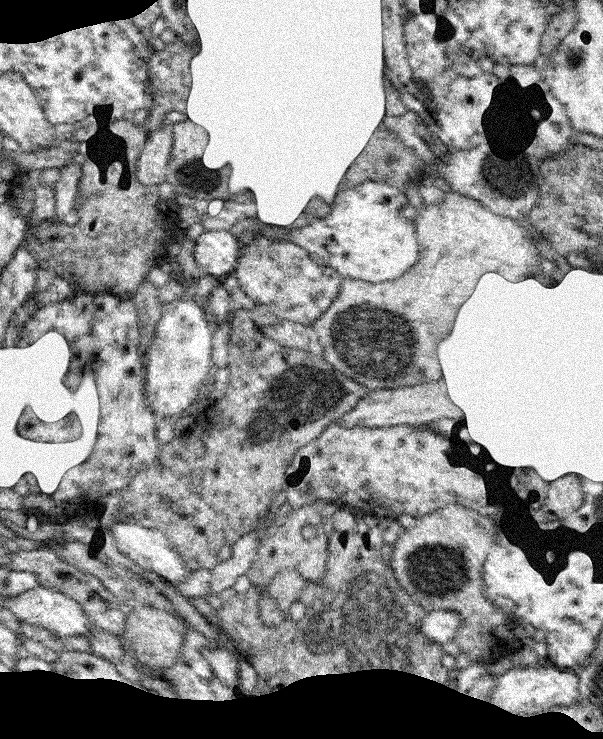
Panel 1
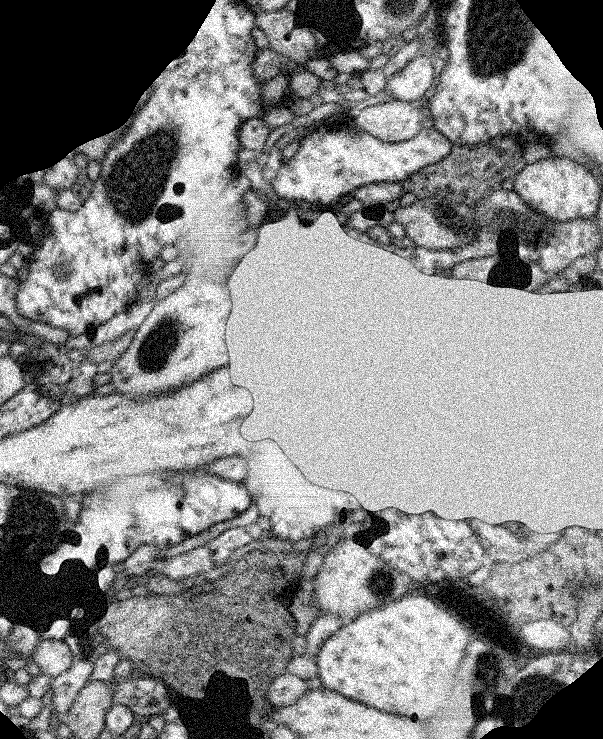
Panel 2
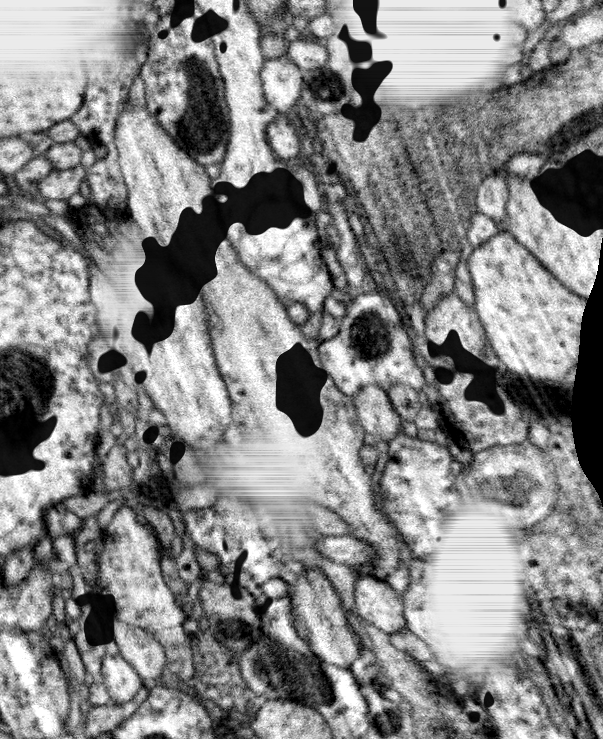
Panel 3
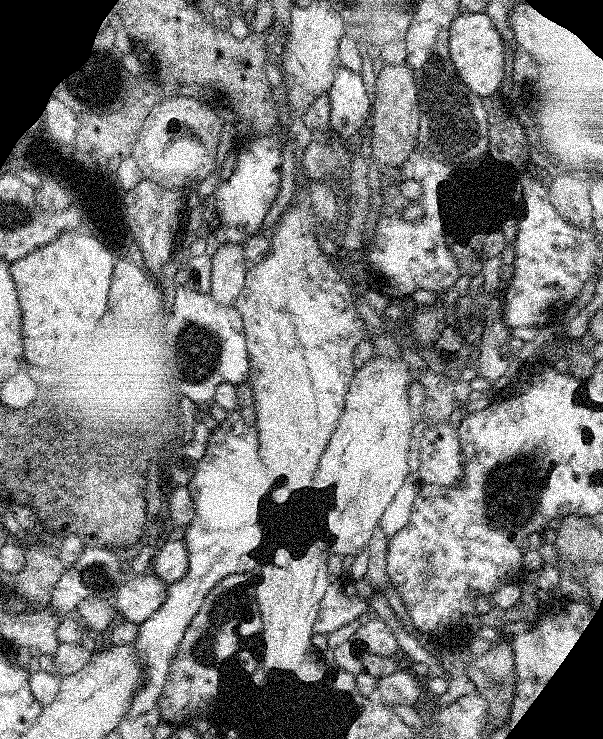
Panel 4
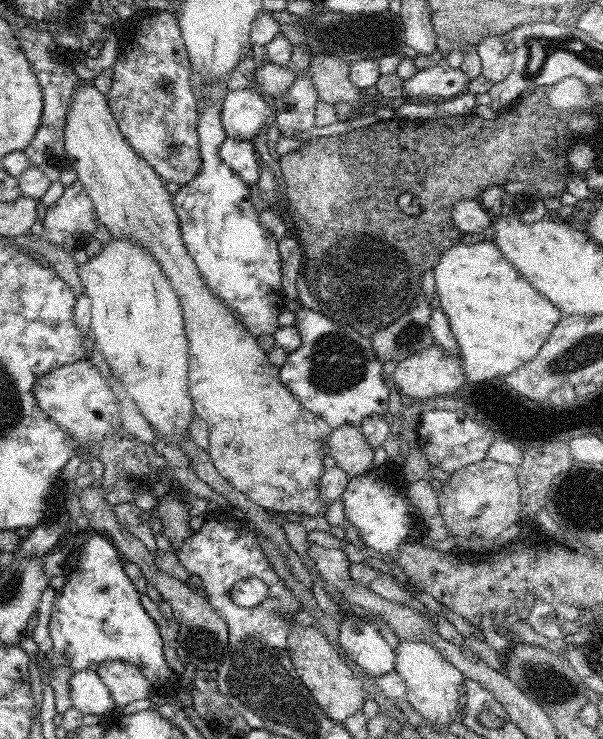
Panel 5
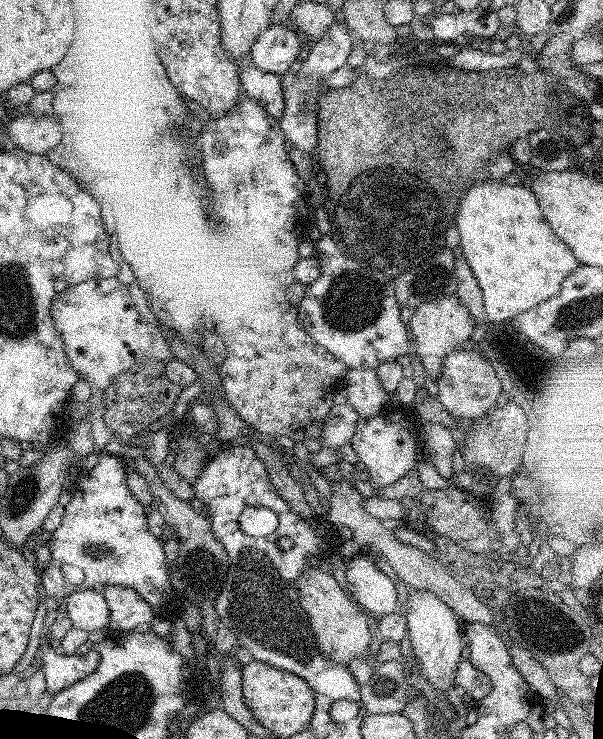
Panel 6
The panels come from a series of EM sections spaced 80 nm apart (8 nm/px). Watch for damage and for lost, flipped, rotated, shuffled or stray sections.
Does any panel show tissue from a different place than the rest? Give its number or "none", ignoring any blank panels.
1

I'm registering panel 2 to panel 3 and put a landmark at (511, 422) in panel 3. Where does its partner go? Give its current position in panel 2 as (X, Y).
(461, 556)

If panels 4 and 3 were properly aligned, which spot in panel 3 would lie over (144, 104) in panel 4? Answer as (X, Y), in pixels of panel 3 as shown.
(566, 497)

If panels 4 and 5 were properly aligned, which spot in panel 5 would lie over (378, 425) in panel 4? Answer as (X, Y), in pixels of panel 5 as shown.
(151, 389)

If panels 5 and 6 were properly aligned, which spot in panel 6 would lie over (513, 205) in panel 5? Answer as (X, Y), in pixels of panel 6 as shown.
(543, 150)

